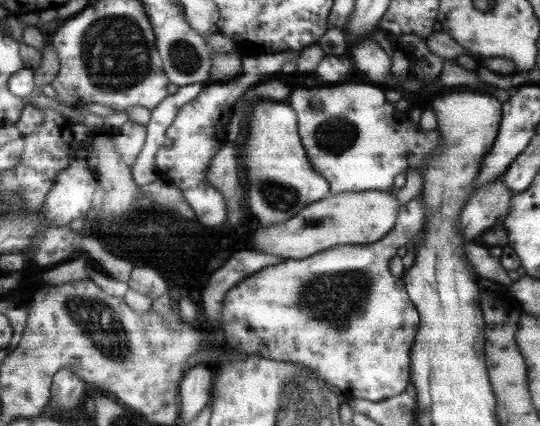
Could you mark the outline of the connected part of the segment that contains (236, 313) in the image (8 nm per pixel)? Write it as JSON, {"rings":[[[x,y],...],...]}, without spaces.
{"rings":[[[419,195],[398,209],[392,231],[375,243],[341,245],[301,261],[286,259],[243,278],[222,301],[224,343],[231,345],[231,349],[239,347],[243,353],[255,353],[275,361],[293,359],[293,363],[301,363],[334,385],[351,402],[381,402],[405,392],[412,368],[412,345],[420,328],[420,311],[409,298],[403,278],[391,272],[391,259],[393,254],[402,253],[409,241],[416,241],[427,212]]]}

